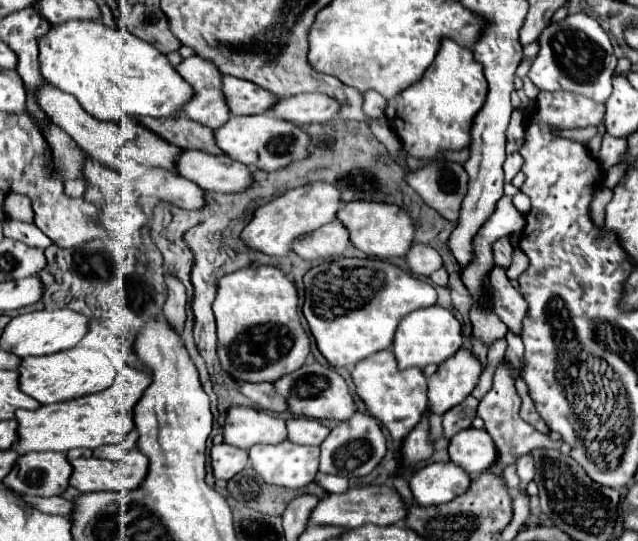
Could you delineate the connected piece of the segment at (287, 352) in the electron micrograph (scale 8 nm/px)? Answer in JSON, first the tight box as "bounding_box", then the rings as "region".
{"bounding_box":[213,265,311,383],"region":[[[269,265],[259,267],[245,267],[235,273],[225,275],[219,281],[217,299],[213,303],[213,313],[217,319],[217,353],[221,367],[237,381],[249,381],[249,383],[261,383],[261,381],[277,381],[281,375],[289,375],[303,367],[305,359],[311,353],[311,343],[307,333],[303,331],[301,319],[297,315],[297,287],[293,281],[287,279],[287,275]]]}

